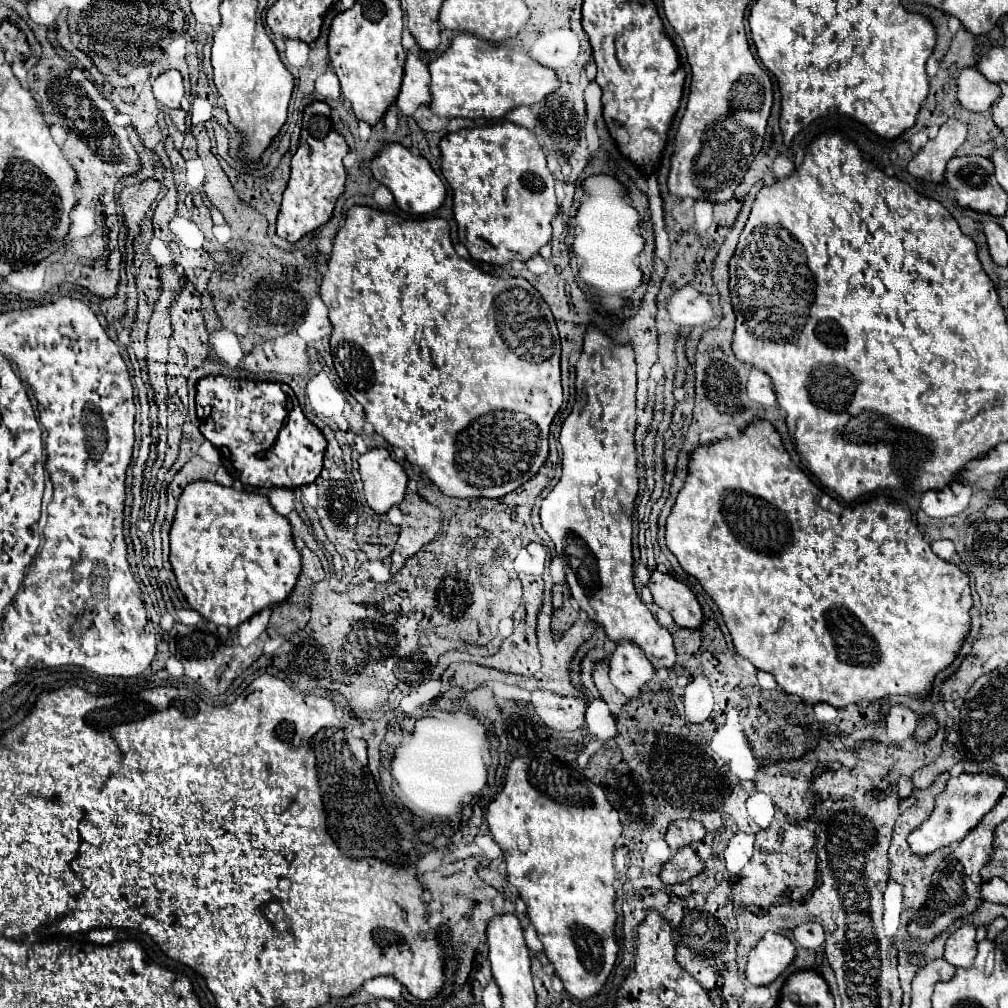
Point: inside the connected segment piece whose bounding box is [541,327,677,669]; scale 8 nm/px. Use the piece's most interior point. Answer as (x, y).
(587, 514)

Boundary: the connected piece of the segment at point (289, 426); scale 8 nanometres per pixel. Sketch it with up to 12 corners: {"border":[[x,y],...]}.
{"border":[[207,377],[201,433],[251,487],[315,483],[327,441],[285,383]]}

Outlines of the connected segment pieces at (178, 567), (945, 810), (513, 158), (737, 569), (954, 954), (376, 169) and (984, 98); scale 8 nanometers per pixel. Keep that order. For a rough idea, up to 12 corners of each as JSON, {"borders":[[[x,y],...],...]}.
{"borders":[[[189,483],[171,527],[187,603],[235,629],[301,575],[265,495]],[[961,773],[909,835],[915,855],[949,847],[1007,789],[999,775]],[[535,133],[441,139],[475,261],[529,261],[559,215]],[[769,421],[691,453],[667,547],[737,655],[923,699],[969,577]],[[961,925],[945,943],[945,961],[971,967],[975,927]],[[399,143],[371,163],[405,213],[437,211],[445,185]],[[963,69],[959,103],[969,111],[989,111],[999,85],[975,69]]]}

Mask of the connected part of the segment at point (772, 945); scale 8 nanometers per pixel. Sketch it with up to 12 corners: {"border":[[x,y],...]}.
{"border":[[767,933],[749,953],[745,977],[773,983],[795,959],[795,945]]}

